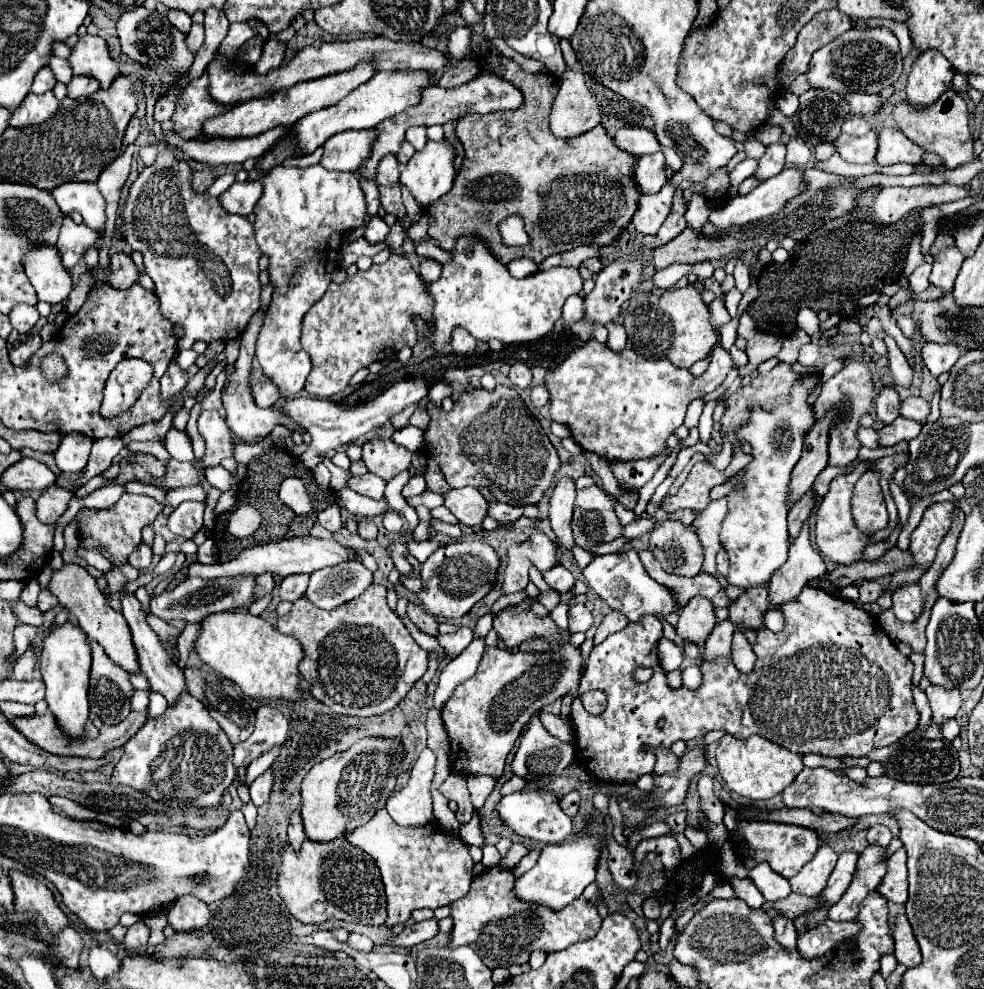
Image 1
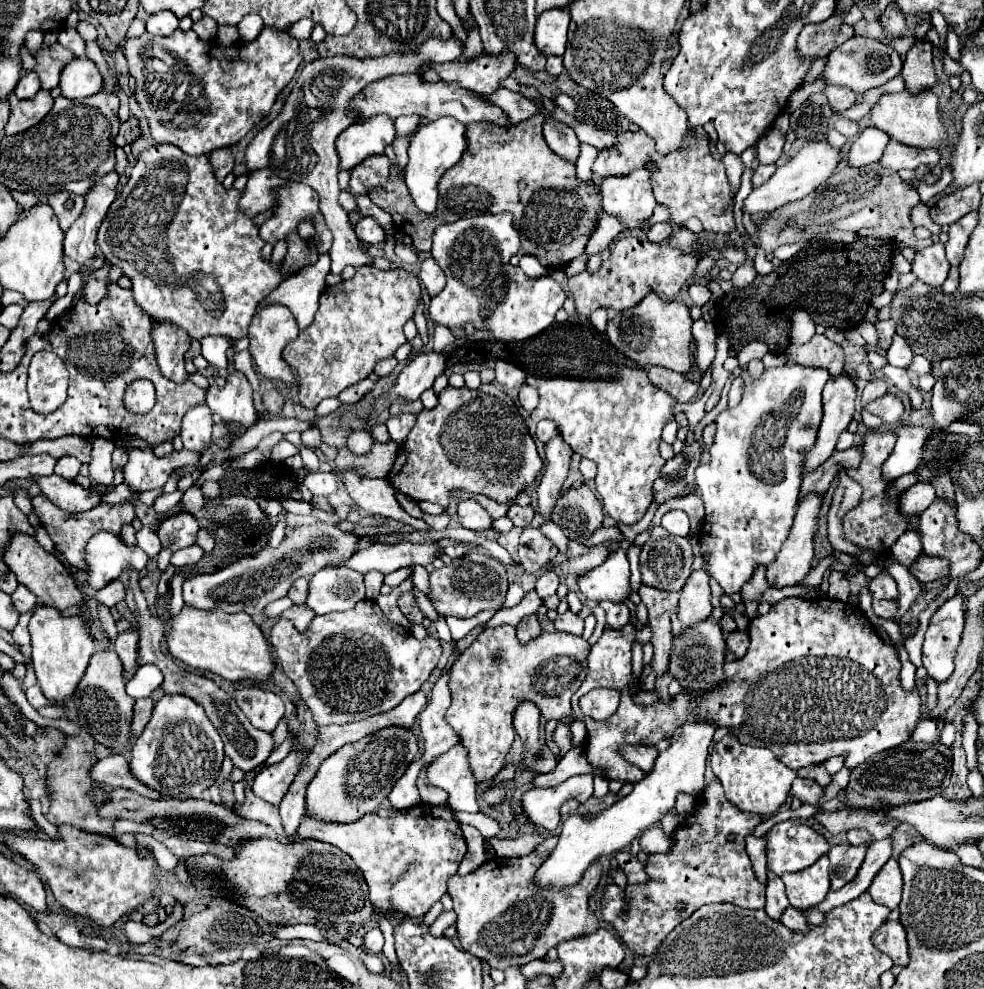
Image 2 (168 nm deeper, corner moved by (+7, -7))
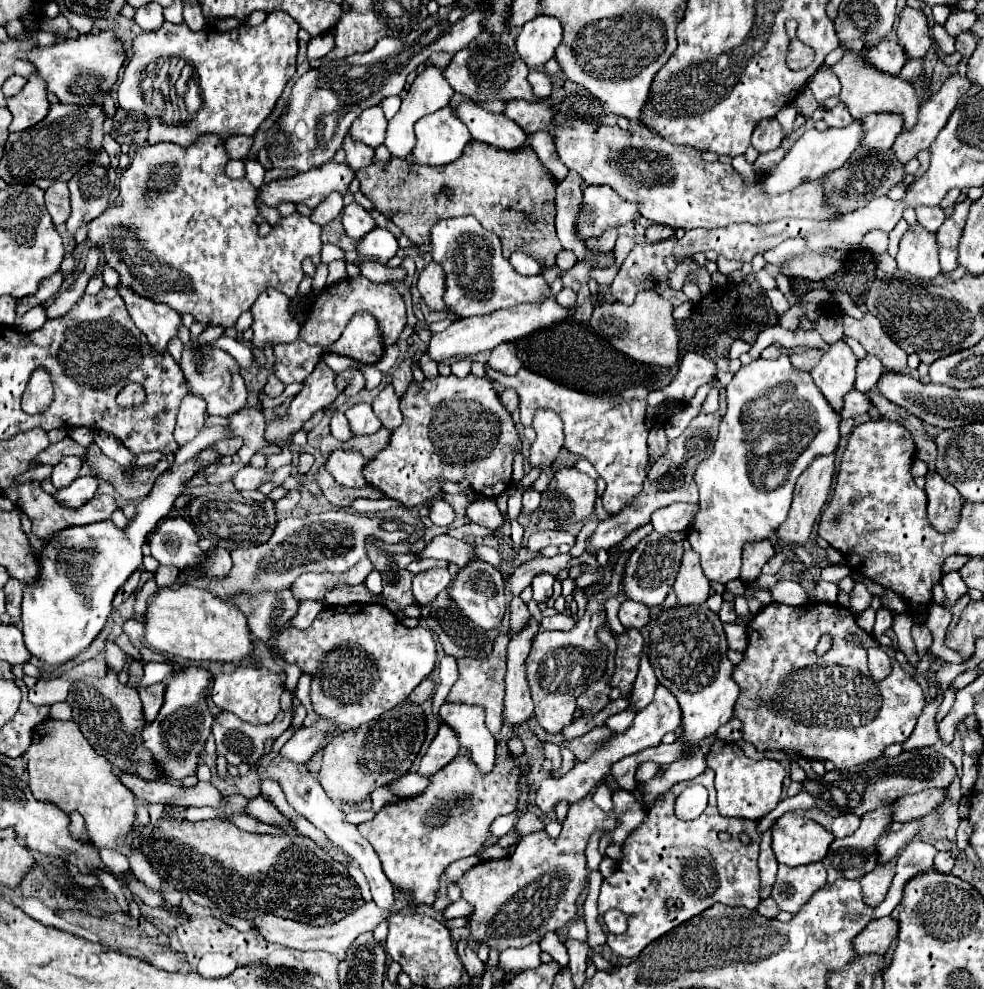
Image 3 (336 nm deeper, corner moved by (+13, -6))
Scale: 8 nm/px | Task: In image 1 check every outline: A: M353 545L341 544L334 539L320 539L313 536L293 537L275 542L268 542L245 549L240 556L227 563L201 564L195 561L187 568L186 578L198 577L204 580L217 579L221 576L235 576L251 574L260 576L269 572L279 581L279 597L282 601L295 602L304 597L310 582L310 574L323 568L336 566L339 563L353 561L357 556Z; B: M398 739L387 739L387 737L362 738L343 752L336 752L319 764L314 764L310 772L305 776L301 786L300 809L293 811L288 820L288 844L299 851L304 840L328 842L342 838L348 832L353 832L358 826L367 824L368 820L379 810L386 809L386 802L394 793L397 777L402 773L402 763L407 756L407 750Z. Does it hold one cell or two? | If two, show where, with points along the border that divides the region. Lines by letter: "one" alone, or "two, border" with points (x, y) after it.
A: two, border (309, 575), (307, 573), (293, 573), (278, 580)
B: two, border (299, 810), (303, 824), (306, 838)

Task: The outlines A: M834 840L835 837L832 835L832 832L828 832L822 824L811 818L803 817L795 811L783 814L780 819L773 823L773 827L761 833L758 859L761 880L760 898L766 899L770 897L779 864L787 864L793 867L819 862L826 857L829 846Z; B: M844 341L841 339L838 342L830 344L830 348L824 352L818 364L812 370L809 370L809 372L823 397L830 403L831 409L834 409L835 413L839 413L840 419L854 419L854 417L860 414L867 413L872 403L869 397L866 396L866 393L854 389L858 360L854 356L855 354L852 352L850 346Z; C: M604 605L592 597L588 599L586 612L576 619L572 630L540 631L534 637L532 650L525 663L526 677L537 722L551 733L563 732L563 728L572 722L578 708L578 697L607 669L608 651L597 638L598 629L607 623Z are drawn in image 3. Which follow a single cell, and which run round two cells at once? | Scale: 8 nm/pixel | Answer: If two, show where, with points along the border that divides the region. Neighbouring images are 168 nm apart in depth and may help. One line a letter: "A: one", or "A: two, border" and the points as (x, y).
A: two, border (773, 827), (771, 830), (771, 849), (779, 863)
B: two, border (853, 389), (844, 396), (840, 413)
C: one

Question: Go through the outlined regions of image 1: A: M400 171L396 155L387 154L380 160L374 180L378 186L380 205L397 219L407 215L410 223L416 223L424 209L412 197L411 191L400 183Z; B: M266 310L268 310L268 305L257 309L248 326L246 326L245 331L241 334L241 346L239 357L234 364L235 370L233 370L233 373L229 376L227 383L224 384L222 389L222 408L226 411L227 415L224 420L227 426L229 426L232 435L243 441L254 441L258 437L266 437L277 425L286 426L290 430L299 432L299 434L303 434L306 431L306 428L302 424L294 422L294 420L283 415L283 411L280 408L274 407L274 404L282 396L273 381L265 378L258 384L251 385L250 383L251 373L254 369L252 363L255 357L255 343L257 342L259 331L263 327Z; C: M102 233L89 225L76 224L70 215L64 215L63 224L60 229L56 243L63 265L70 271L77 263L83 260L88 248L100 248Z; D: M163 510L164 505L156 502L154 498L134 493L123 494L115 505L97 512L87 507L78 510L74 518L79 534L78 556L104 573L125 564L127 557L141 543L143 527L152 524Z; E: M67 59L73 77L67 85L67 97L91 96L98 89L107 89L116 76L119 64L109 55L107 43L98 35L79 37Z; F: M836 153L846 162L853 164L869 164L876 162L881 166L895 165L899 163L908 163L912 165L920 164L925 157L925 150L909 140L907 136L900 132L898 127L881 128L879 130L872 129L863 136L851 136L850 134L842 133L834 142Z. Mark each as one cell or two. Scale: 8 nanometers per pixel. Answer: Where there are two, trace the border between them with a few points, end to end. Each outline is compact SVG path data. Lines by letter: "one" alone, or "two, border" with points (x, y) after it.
A: two, border (400, 183), (401, 201), (406, 214)
B: two, border (252, 385), (250, 390), (254, 400), (262, 407), (273, 407)
C: one
D: two, border (79, 547), (98, 551), (113, 567)
E: two, border (73, 75), (91, 75), (96, 79), (100, 88)
F: two, border (878, 130), (877, 146), (875, 161)

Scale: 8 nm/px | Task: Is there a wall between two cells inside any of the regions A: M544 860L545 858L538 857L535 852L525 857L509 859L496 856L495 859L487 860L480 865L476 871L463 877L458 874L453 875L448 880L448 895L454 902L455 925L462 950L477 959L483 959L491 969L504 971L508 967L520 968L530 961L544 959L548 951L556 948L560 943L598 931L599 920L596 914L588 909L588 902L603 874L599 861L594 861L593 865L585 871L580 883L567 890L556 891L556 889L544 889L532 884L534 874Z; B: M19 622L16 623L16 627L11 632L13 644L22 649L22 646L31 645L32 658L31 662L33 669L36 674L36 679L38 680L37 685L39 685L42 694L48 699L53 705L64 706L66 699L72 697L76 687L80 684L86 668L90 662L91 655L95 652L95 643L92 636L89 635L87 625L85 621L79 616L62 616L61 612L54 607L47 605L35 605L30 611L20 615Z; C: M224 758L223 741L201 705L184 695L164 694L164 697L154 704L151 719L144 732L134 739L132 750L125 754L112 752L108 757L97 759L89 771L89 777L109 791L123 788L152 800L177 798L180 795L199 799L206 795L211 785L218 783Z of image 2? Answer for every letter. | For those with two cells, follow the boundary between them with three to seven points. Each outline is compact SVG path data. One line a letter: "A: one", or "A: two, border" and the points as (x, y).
A: one
B: two, border (39, 605), (32, 612), (28, 621), (31, 644)
C: two, border (128, 753), (128, 766), (131, 774), (163, 797)

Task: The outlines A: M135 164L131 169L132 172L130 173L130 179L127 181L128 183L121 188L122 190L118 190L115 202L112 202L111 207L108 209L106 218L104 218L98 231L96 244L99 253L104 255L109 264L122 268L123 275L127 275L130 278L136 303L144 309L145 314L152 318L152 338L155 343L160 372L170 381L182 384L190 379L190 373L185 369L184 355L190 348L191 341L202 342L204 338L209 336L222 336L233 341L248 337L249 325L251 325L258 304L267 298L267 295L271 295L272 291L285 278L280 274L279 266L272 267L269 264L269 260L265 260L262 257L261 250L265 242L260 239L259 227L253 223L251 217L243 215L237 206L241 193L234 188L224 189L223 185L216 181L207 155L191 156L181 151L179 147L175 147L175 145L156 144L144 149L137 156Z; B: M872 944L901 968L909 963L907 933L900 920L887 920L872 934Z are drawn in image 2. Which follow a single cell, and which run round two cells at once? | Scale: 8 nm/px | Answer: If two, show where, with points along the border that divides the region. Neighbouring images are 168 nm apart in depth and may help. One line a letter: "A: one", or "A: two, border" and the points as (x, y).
A: two, border (153, 322), (172, 322), (191, 340)
B: one

